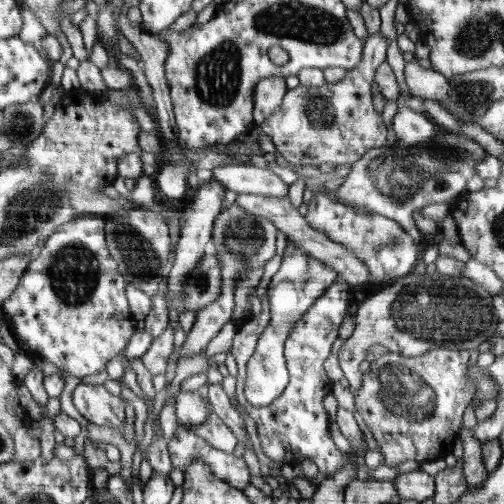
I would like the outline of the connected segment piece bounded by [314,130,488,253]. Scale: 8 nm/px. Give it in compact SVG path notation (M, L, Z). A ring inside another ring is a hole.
M441 130L440 134L438 142L428 146L420 144L412 147L398 140L392 146L374 147L353 164L352 171L338 188L326 188L314 195L322 194L332 200L337 198L338 202L347 202L350 206L366 207L397 221L410 237L422 244L424 253L428 242L418 230L412 211L430 204L448 203L464 194L467 180L476 175L476 164L488 156L480 144L460 133Z

